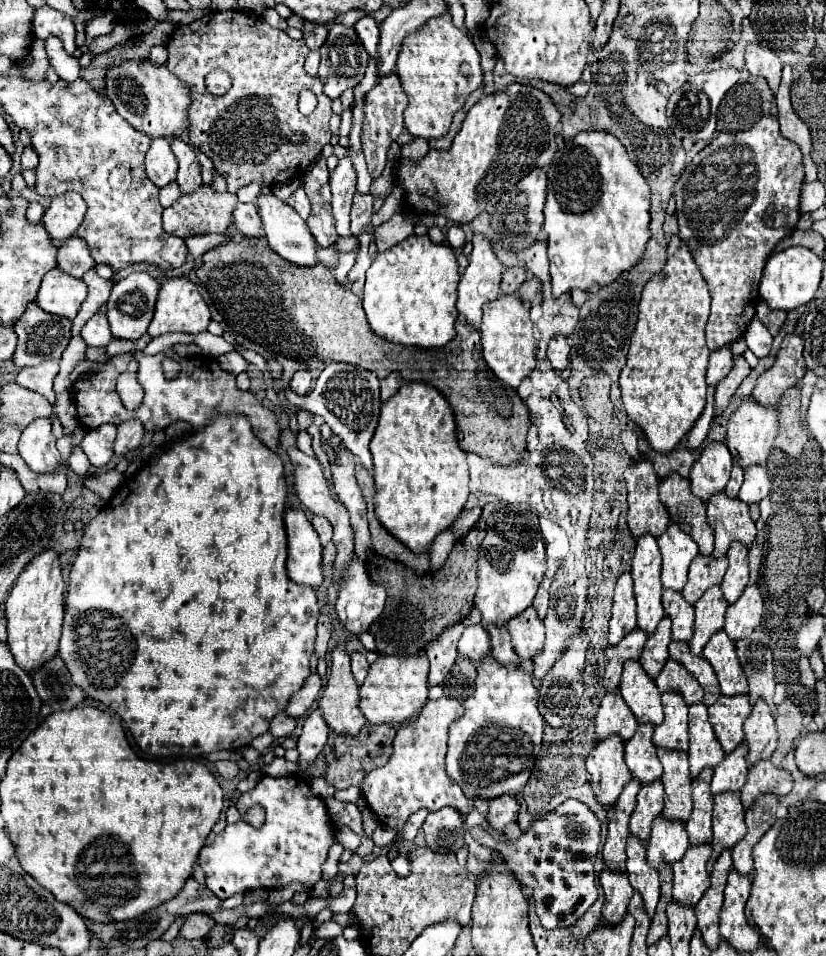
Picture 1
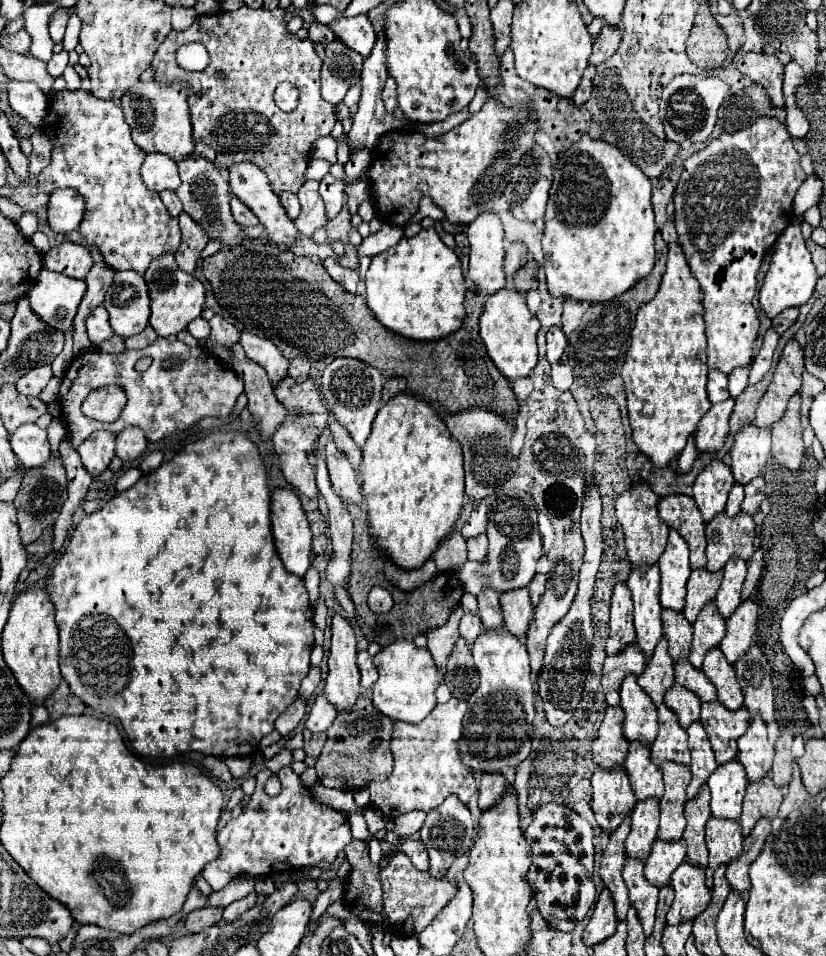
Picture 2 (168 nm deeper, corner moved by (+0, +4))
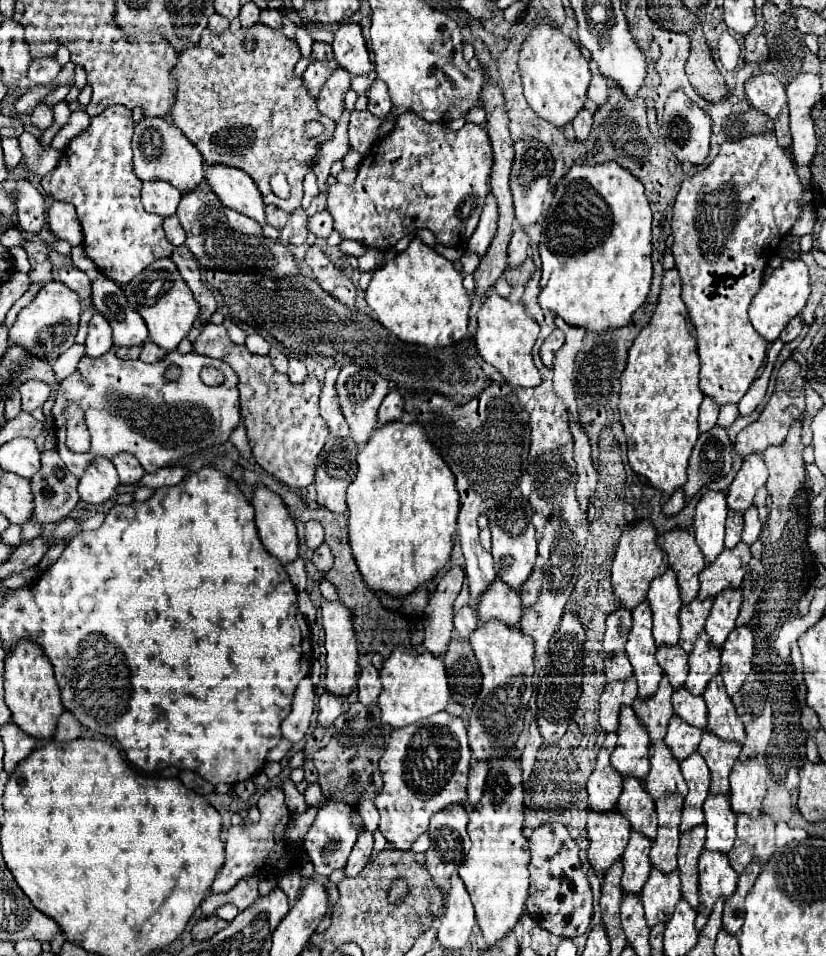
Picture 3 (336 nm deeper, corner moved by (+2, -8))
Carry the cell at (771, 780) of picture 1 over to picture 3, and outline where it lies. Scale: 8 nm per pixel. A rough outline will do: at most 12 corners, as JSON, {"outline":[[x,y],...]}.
{"outline":[[738,817],[728,853],[738,875],[752,861],[764,865],[774,849],[774,821]]}

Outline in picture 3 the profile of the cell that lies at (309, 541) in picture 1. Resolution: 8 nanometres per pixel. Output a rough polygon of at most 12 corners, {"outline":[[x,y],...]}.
{"outline":[[252,491],[254,521],[266,551],[298,557],[296,525],[282,499]]}

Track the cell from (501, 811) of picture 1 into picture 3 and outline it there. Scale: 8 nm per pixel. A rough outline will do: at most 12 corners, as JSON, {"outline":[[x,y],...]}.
{"outline":[[476,761],[468,769],[470,803],[482,797],[486,761]]}

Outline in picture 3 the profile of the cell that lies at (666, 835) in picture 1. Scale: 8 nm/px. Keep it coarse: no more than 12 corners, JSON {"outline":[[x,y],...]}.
{"outline":[[652,869],[640,899],[648,927],[670,921],[680,901],[678,871]]}

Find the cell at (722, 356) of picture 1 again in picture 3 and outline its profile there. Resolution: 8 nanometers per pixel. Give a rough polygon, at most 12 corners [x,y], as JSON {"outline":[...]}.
{"outline":[[704,397],[698,429],[710,431],[718,419],[718,405]]}

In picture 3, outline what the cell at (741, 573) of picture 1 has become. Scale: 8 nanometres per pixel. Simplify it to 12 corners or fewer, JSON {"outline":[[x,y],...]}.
{"outline":[[740,589],[714,599],[704,631],[722,649],[736,627]]}

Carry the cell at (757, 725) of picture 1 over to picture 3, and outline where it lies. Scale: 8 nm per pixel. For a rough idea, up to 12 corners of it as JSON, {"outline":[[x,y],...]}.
{"outline":[[738,761],[730,773],[730,809],[758,817],[768,769]]}

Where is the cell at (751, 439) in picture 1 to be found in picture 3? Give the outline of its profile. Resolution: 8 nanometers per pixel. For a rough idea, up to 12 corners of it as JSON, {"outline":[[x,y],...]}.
{"outline":[[762,455],[746,457],[726,497],[728,509],[744,513],[768,471]]}

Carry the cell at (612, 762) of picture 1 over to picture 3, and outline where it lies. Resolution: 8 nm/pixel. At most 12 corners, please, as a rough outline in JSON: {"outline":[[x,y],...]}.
{"outline":[[588,813],[588,861],[604,875],[630,839],[616,813]]}

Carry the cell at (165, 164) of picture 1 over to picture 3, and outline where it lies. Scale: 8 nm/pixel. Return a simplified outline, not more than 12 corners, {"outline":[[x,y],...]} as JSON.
{"outline":[[148,181],[142,205],[148,213],[170,217],[182,195],[170,183]]}

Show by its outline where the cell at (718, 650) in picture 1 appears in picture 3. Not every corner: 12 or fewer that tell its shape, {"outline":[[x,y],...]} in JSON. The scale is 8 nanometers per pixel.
{"outline":[[722,675],[704,691],[706,731],[744,743],[746,733],[726,695]]}

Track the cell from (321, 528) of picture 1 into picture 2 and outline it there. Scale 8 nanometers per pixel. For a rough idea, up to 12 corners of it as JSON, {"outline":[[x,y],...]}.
{"outline":[[320,511],[308,513],[312,535],[324,535],[328,523]]}

